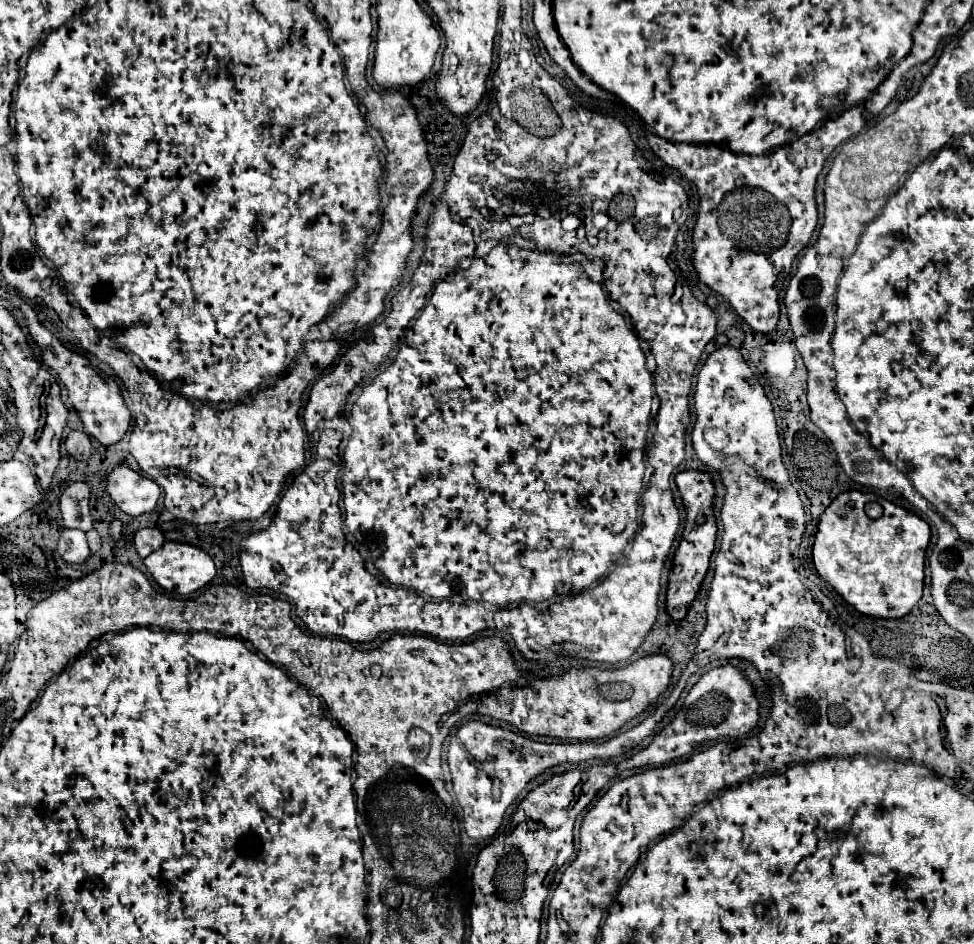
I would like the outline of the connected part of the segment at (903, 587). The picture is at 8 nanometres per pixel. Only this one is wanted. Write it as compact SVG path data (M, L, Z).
M848 491L822 513L812 559L820 577L860 613L886 619L904 617L922 597L928 543L930 525L916 513L884 501L884 515L870 519L864 511L864 493Z

